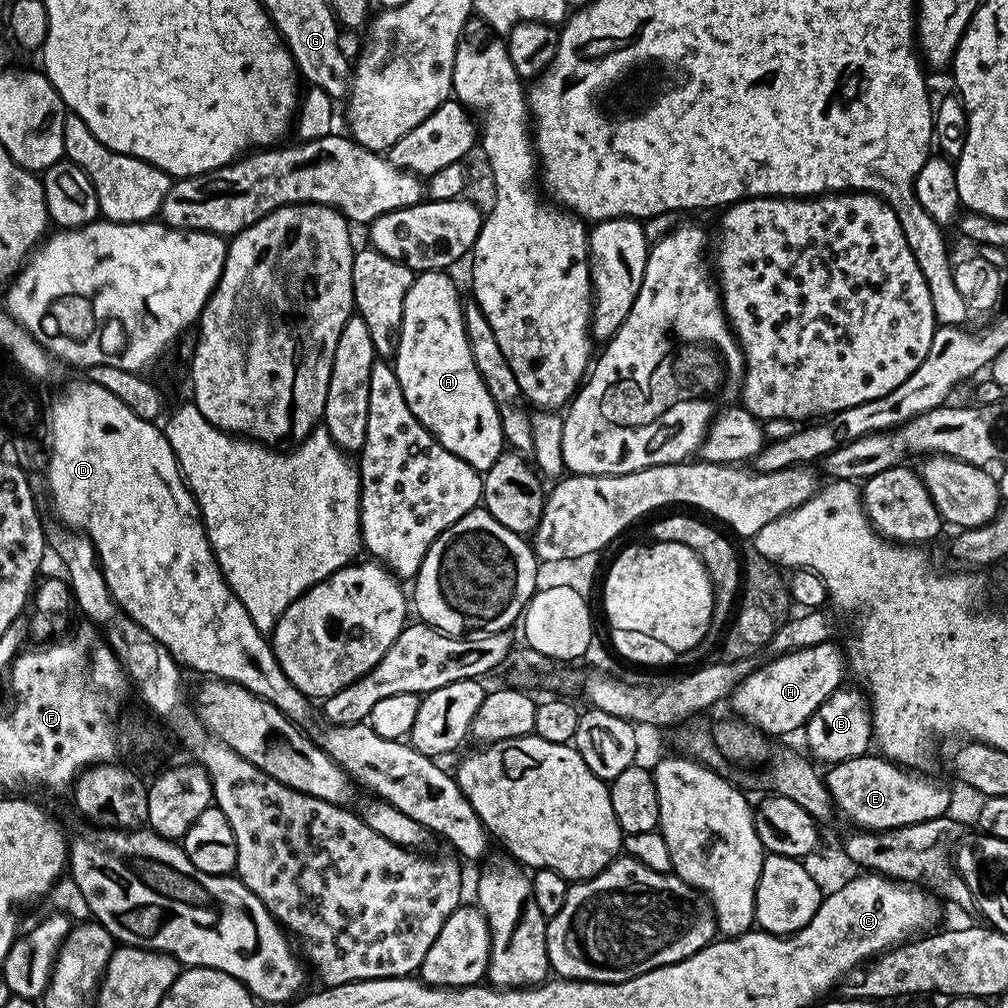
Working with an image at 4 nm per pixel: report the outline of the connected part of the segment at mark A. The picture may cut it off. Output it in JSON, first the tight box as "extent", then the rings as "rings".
{"extent":[394,271,506,474],"rings":[[[447,271],[421,272],[413,279],[410,290],[406,290],[394,367],[398,382],[402,382],[402,394],[406,398],[406,406],[410,406],[410,414],[414,414],[414,418],[418,418],[418,422],[426,426],[426,430],[430,430],[436,441],[450,450],[450,454],[458,454],[462,462],[483,474],[506,451],[502,422],[498,418],[498,406],[494,406],[494,398],[490,398],[490,390],[486,390],[482,374],[478,374],[478,366],[474,366],[474,354],[470,354],[470,342],[466,338],[462,295],[448,275]]]}

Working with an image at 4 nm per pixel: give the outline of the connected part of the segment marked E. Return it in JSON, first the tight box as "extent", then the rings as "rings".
{"extent":[826,754,952,832],"rings":[[[865,754],[843,760],[841,764],[831,765],[826,772],[826,785],[833,798],[835,811],[856,824],[852,826],[869,832],[886,832],[890,828],[921,824],[949,815],[952,796],[938,781],[919,776],[916,773],[919,771],[909,771],[907,767],[894,764],[891,760],[871,760],[870,757]]]}

